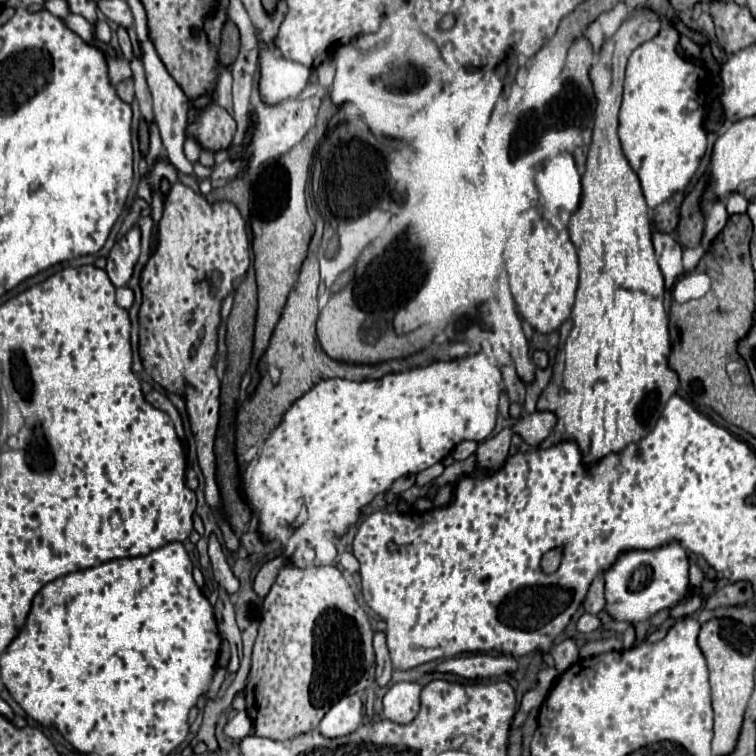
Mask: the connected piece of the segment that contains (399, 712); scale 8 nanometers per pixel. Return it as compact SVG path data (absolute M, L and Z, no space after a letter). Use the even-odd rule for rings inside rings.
M396 682L384 694L384 716L396 724L410 724L420 710L420 692L416 682Z

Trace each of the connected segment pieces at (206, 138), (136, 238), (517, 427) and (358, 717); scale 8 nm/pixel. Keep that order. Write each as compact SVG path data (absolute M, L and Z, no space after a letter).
M218 104L206 108L204 114L188 114L188 134L192 134L202 148L222 150L228 148L236 132L234 118Z
M134 224L130 232L118 244L114 244L114 248L108 254L106 272L116 288L128 284L132 270L138 262L138 254L140 254L140 228L138 224Z
M532 412L514 424L514 432L530 446L538 446L554 428L556 416L552 412Z
M352 694L338 700L320 722L320 734L326 738L348 736L362 724L362 700Z

